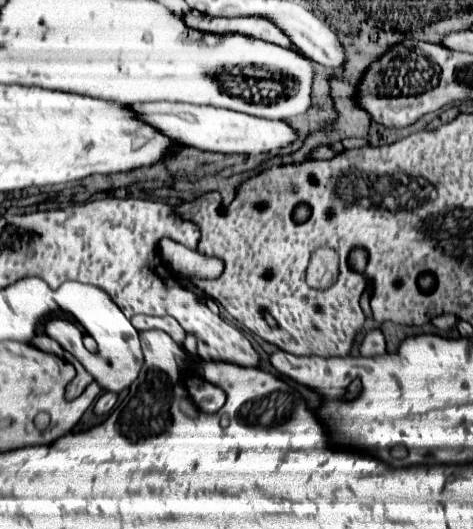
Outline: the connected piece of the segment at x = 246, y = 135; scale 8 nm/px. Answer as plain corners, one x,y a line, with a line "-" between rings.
142,103
142,105
132,105
132,109
136,109
140,119
144,119
146,123
156,123
156,129
164,131
164,135
168,135
170,139
176,139
190,147
226,153
226,155
264,153
264,155
276,157
278,149
284,149
298,139
296,129
286,121
260,119
260,117
230,111
230,109
198,107
188,103

